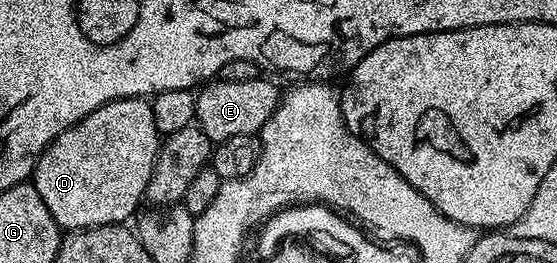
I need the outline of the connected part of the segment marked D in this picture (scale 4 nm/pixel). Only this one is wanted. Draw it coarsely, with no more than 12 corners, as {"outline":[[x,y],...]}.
{"outline":[[146,98],[60,132],[32,184],[63,231],[143,205],[160,135]]}

